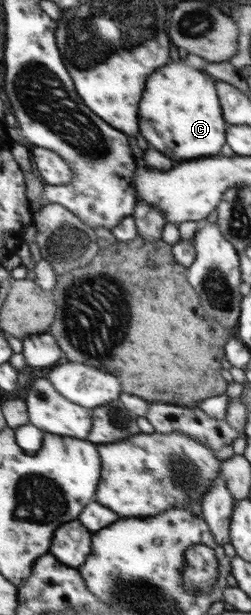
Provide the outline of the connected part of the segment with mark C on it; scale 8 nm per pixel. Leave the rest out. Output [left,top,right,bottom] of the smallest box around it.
[140,61,227,161]

